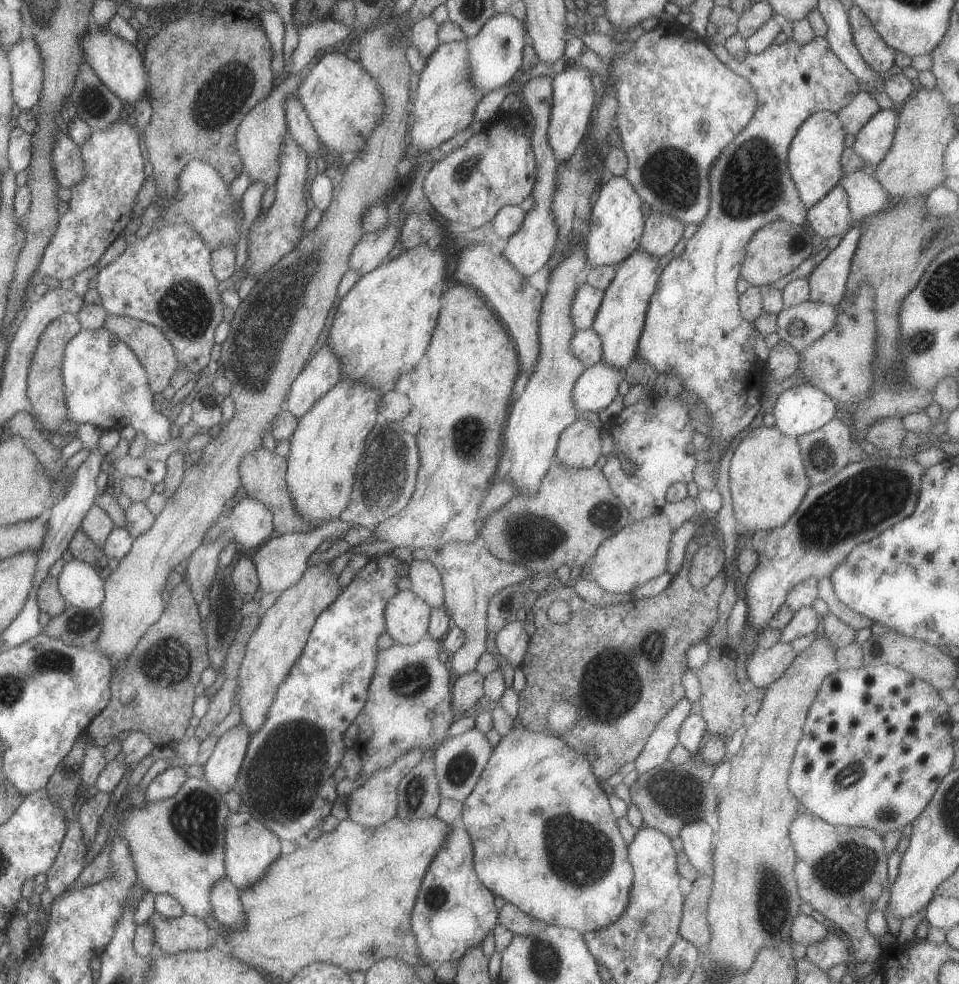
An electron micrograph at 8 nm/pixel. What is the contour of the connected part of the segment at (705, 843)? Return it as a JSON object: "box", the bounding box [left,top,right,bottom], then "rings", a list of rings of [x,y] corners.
{"box":[679,819,714,870],"rings":[[[704,819],[684,824],[679,837],[683,842],[683,851],[694,868],[704,870],[712,858],[710,848],[714,846],[714,832]]]}

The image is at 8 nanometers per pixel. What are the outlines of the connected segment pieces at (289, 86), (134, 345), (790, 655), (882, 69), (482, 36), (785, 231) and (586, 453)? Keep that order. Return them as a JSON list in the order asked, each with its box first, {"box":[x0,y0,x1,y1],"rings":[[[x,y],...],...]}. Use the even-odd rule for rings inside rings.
[{"box":[236,72,303,187],"rings":[[[300,72],[300,74],[292,73],[282,84],[276,84],[270,96],[258,102],[238,126],[236,148],[238,148],[238,154],[240,154],[242,160],[243,169],[248,172],[252,182],[264,182],[266,187],[274,186],[277,183],[280,168],[280,162],[278,162],[280,146],[282,146],[282,140],[284,140],[288,131],[284,104],[294,92],[297,92],[297,88],[303,81],[303,75],[303,72]]]},{"box":[104,314,178,394],"rings":[[[107,314],[104,328],[110,330],[134,351],[146,369],[150,390],[153,394],[161,393],[165,388],[168,388],[172,375],[178,369],[178,359],[174,346],[157,326],[126,316]]]},{"box":[745,643,798,689],"rings":[[[776,643],[767,649],[757,648],[745,662],[748,687],[767,689],[784,676],[790,664],[796,660],[798,652],[792,644]]]},{"box":[849,6,896,74],"rings":[[[858,6],[850,7],[849,18],[852,36],[860,56],[876,74],[886,74],[895,65],[896,51],[882,40]]]},{"box":[468,14,528,95],"rings":[[[496,14],[484,26],[482,30],[470,36],[468,46],[468,70],[470,80],[476,90],[486,95],[497,88],[511,82],[512,78],[524,62],[524,46],[528,42],[525,22],[510,14]]]},{"box":[741,220,815,287],"rings":[[[776,220],[776,222],[770,222],[766,226],[762,226],[760,230],[752,234],[752,238],[748,242],[746,256],[741,266],[741,278],[747,280],[752,287],[767,286],[778,282],[780,278],[792,274],[802,262],[812,257],[814,246],[812,240],[815,236],[814,230],[809,227],[796,226],[796,224],[790,224],[790,222],[784,222],[784,220]]]},{"box":[556,416,602,468],"rings":[[[580,416],[560,435],[556,459],[570,468],[593,467],[602,455],[601,426]]]}]

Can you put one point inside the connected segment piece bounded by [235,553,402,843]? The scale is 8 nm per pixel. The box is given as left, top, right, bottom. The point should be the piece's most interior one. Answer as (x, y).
(287, 782)

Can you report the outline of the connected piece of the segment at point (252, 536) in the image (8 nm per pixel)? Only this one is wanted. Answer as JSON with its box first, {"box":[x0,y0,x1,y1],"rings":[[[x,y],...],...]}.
{"box":[229,498,275,550],"rings":[[[237,498],[231,505],[229,530],[246,550],[262,546],[275,534],[273,514],[254,498]]]}

